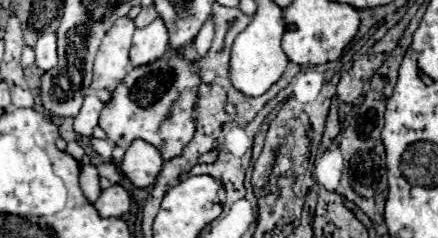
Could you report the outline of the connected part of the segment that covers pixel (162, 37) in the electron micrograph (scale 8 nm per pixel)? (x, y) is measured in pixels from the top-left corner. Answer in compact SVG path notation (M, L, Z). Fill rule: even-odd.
M160 17L154 19L150 25L136 29L132 39L132 49L130 49L132 65L138 67L160 59L168 51L168 43L170 43L170 35Z

